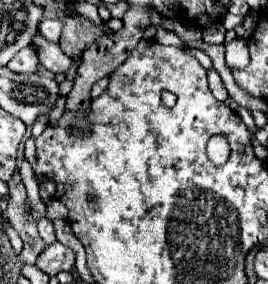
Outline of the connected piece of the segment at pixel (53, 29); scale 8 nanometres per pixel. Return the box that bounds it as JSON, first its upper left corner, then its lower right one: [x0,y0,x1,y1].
[39,18,63,43]

